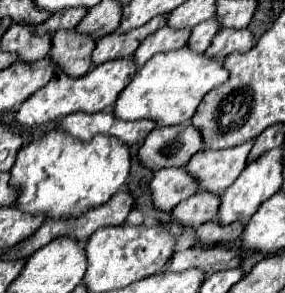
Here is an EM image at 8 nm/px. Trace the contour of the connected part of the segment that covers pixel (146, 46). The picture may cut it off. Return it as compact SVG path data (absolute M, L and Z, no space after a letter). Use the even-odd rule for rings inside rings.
M162 27L140 43L140 47L132 55L132 61L138 67L142 67L156 53L168 53L168 51L174 51L174 49L182 49L188 41L188 35L190 35L190 29Z

